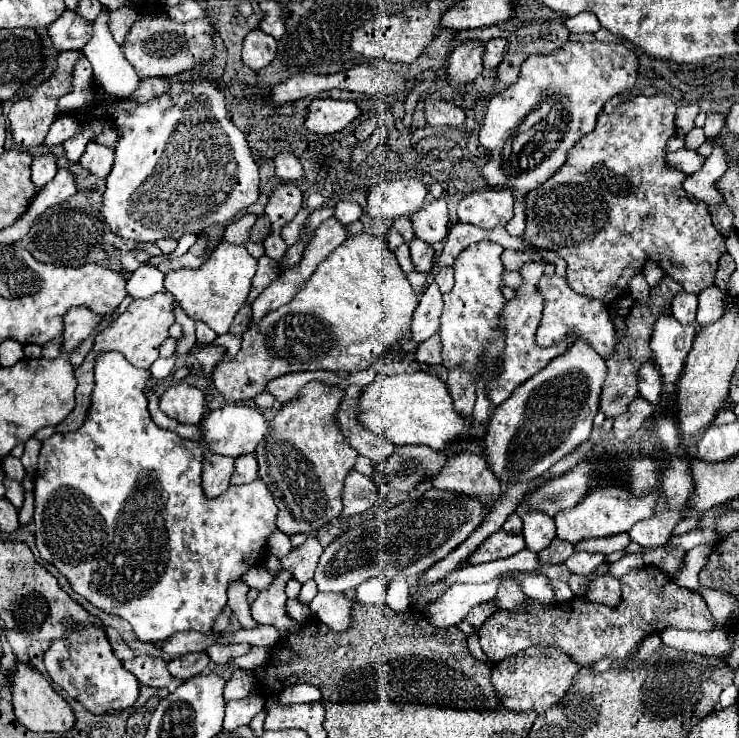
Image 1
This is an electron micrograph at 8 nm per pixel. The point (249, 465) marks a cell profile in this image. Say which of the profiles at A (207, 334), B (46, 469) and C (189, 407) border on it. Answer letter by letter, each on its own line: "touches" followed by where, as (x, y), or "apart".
A: apart
B: touches (244, 483)
C: apart

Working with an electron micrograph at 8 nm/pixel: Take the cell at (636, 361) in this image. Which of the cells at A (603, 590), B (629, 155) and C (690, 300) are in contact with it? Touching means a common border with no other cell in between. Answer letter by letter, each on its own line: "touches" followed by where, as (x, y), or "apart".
A: apart
B: touches (675, 280)
C: touches (672, 299)

